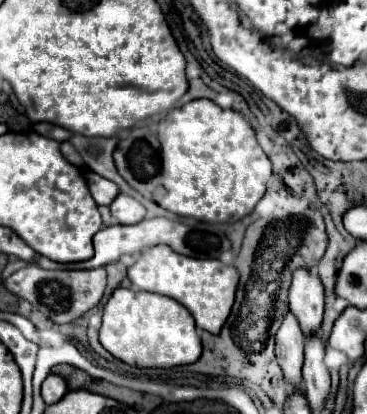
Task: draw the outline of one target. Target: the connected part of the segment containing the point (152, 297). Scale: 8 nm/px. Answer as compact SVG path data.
M117 288L105 304L99 342L115 358L139 368L173 368L193 364L201 356L195 320L179 302L153 292L135 294L127 288Z

